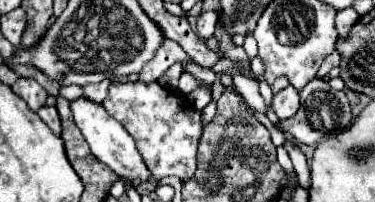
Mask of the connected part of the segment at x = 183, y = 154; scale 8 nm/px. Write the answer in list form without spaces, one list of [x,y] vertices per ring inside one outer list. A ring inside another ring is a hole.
[[[157,81],[155,83],[111,83],[109,93],[103,101],[105,111],[115,117],[127,133],[135,139],[137,149],[155,177],[155,181],[175,175],[179,179],[189,179],[197,165],[197,143],[203,131],[203,113],[195,109],[185,95],[181,95],[173,87],[163,87]]]

